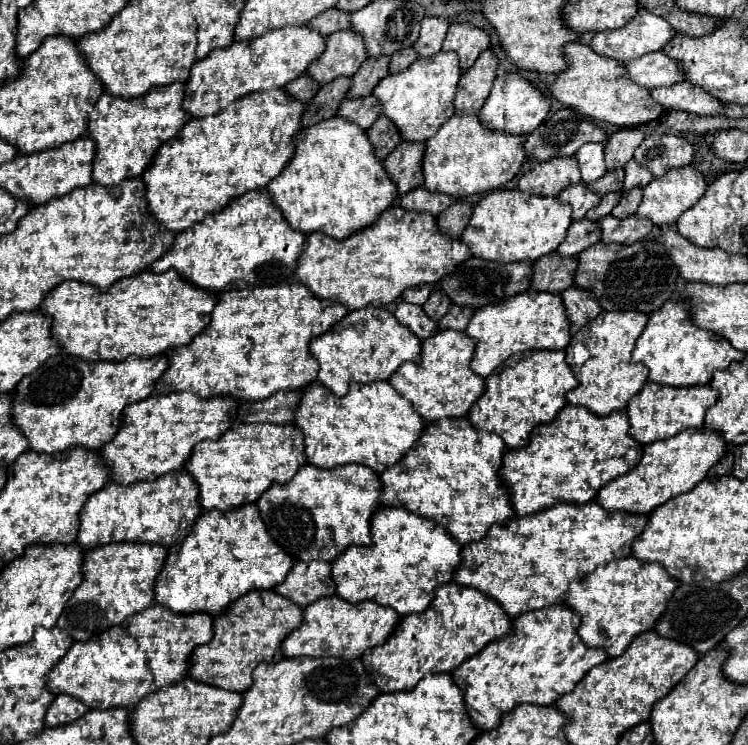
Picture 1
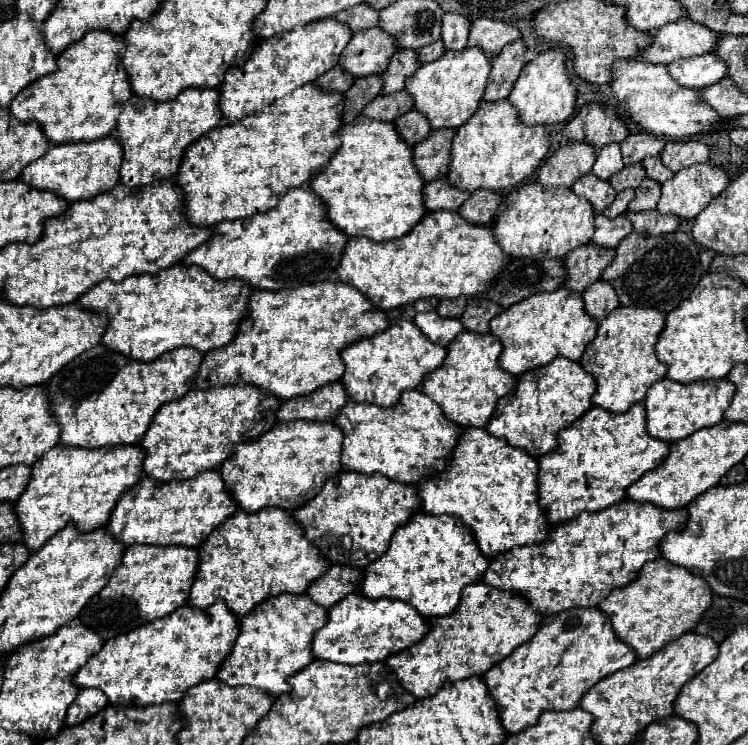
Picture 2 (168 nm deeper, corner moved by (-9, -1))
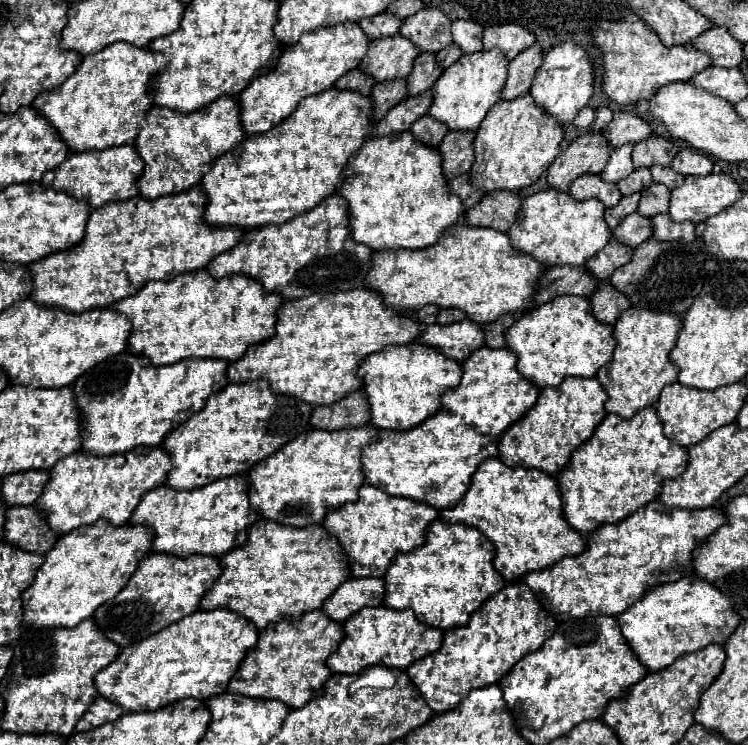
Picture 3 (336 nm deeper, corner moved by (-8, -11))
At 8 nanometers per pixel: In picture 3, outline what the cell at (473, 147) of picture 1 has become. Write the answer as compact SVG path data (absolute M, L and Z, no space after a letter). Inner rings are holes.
M521 94L515 100L499 100L489 108L481 128L475 138L475 162L469 170L471 182L477 188L491 190L519 190L527 188L539 180L539 176L551 166L559 154L559 144L563 140L563 128L545 116L529 94Z

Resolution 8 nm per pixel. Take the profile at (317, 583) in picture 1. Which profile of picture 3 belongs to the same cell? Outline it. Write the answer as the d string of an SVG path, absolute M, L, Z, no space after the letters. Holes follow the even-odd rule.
M349 578L335 590L333 596L327 598L323 612L327 612L333 620L343 622L365 606L381 606L383 598L383 578Z

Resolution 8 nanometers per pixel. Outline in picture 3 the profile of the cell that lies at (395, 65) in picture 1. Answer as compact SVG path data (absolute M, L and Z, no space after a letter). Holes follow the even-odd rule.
M451 44L447 48L443 48L441 52L437 52L437 64L441 68L449 68L453 62L457 62L461 58L461 48L457 48L457 44Z

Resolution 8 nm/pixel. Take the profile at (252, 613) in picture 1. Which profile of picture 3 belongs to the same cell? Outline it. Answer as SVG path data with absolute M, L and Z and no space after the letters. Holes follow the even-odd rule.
M313 610L303 614L299 622L281 620L269 624L259 632L257 648L247 654L237 674L229 682L231 694L251 696L251 698L273 698L281 700L289 708L301 708L307 700L317 696L325 686L325 680L331 676L325 658L337 650L345 630L341 624L331 620L325 612Z

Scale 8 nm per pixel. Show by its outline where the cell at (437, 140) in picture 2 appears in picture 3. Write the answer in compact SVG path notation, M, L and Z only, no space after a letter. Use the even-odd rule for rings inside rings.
M451 130L445 136L443 144L439 146L439 152L443 156L443 170L445 170L447 180L453 180L453 178L469 172L469 168L475 160L473 140L475 140L475 132Z

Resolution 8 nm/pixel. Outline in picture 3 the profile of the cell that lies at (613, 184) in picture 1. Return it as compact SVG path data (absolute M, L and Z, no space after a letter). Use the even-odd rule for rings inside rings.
M637 168L633 174L629 174L627 178L623 178L617 186L619 186L619 190L621 190L623 196L629 196L633 192L641 192L651 182L653 182L653 178L651 178L649 168Z

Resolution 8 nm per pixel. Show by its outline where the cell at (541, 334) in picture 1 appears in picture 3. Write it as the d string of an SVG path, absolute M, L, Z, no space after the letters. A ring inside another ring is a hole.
M559 296L527 312L505 334L509 350L517 352L519 372L539 388L557 388L567 376L593 378L613 358L613 326L601 324L591 310L589 298Z

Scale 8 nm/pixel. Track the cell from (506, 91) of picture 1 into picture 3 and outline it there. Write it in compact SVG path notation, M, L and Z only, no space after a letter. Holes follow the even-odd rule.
M565 40L545 54L543 64L537 70L537 76L533 80L531 96L541 108L545 108L561 124L569 124L577 116L577 112L583 106L587 106L587 102L591 100L593 82L595 82L595 66L587 50L575 44L573 40Z

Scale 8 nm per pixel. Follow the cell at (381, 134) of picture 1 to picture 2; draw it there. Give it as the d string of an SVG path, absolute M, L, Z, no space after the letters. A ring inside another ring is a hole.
M410 110L410 112L402 114L400 118L394 120L394 124L396 124L396 132L400 134L400 138L404 142L408 142L410 146L422 142L430 134L430 126L418 110Z

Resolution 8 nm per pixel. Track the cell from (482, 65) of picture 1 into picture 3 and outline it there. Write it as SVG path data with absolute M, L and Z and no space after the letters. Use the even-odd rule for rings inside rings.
M533 44L525 52L521 52L515 60L509 62L509 76L503 88L503 100L513 100L525 92L529 92L533 76L541 66L543 50L539 44Z

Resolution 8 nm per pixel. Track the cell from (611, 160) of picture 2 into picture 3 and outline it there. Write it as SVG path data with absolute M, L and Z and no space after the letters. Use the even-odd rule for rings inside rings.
M625 144L625 146L619 146L619 148L611 150L611 158L601 172L601 178L605 182L615 184L615 182L627 178L635 170L633 162L631 162L631 150L633 150L633 144Z

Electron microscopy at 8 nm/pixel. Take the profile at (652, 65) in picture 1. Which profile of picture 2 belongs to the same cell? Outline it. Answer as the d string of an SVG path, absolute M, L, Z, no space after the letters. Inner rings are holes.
M710 54L698 58L678 58L666 66L668 74L682 86L702 88L710 86L726 76L726 64Z

